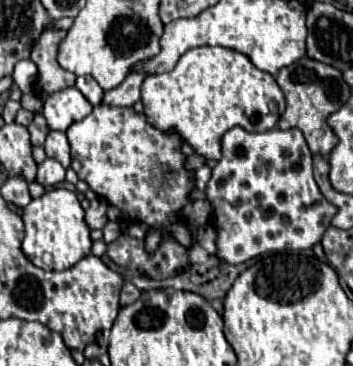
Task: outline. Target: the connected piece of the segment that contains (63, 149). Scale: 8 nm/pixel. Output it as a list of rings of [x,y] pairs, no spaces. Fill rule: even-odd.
[[[50,131],[44,143],[44,149],[48,157],[58,159],[64,167],[70,165],[70,145],[68,145],[64,131]]]

